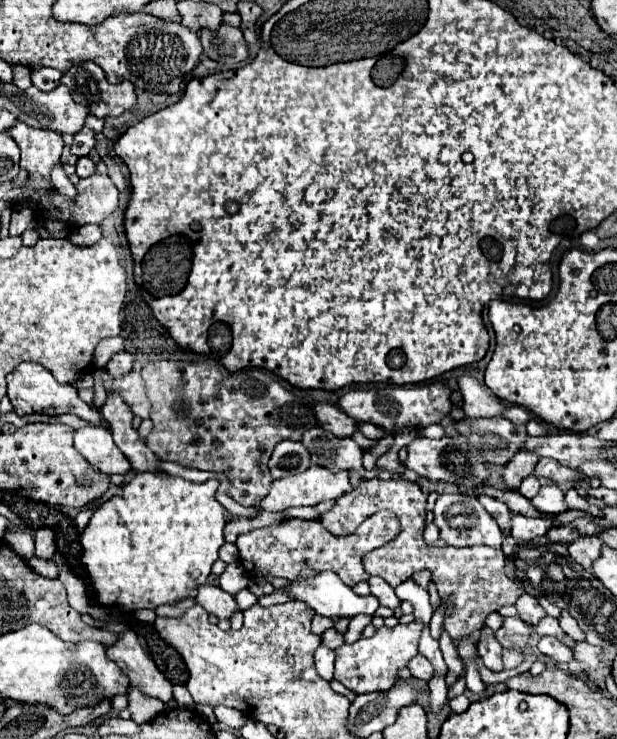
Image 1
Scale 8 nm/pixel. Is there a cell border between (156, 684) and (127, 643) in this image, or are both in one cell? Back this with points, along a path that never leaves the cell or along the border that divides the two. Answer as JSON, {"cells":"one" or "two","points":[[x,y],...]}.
{"cells":"one","points":[[131,661]]}

